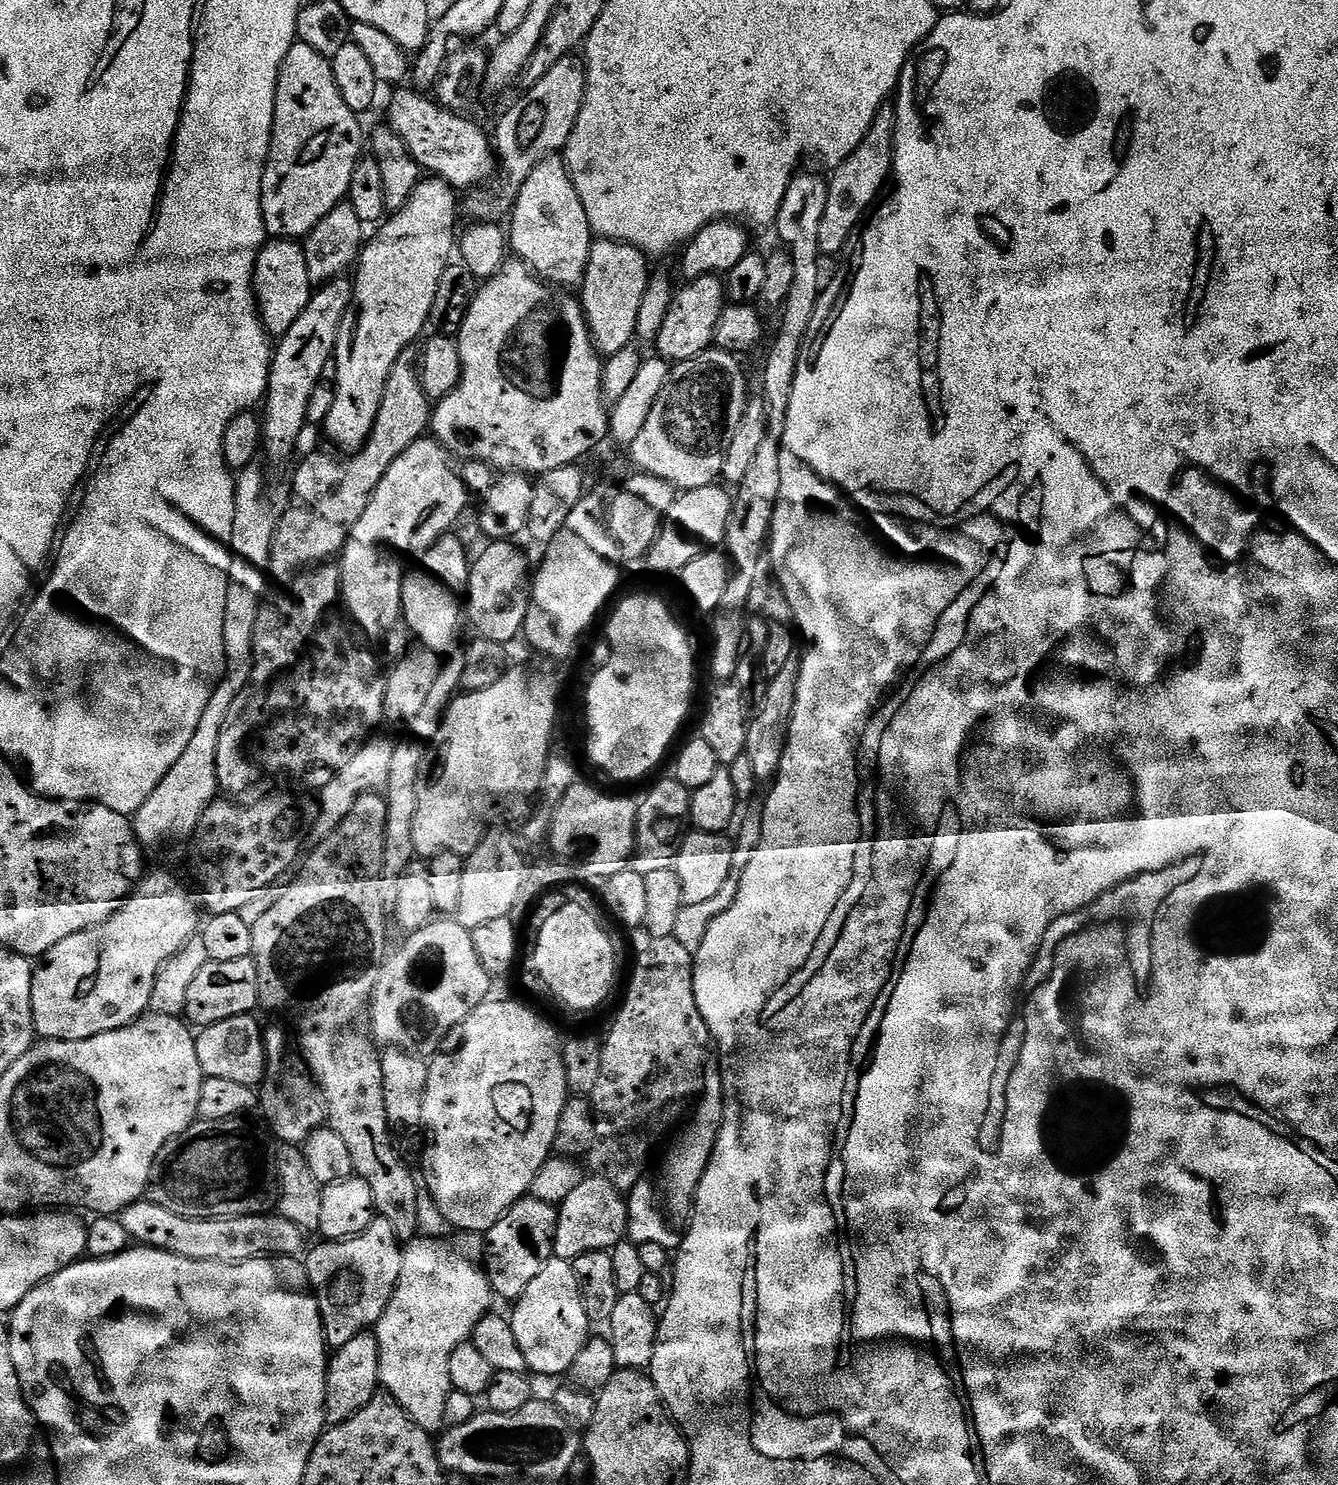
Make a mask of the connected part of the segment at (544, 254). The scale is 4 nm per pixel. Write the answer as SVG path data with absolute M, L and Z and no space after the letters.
M551 154L530 170L530 178L526 178L516 193L511 208L516 223L516 237L510 240L511 251L513 248L516 251L513 253L542 280L556 286L579 285L584 279L594 233L563 155Z

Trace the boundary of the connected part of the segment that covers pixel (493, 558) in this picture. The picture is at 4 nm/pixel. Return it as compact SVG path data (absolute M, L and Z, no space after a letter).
M492 540L489 543L489 548L485 550L484 553L481 554L480 557L475 557L474 563L471 565L470 571L468 573L468 587L466 589L466 616L472 619L472 624L477 628L479 635L481 637L497 640L498 643L502 645L507 645L509 643L508 640L512 640L515 636L519 637L521 635L522 629L524 627L524 619L526 618L526 614L528 613L528 605L532 603L532 589L530 587L530 568L528 572L528 560L524 557L524 552L520 548L515 548L515 543L509 542L508 540Z

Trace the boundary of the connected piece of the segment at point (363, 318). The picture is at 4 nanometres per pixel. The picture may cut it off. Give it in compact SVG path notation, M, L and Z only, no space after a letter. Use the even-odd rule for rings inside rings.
M439 178L421 179L418 186L414 186L414 194L410 194L410 198L404 206L397 212L391 213L375 229L376 237L369 239L365 243L358 263L355 265L354 283L352 285L352 304L346 310L346 314L342 318L342 326L338 330L338 338L336 339L336 350L334 359L336 362L336 393L334 394L334 404L330 406L330 412L324 419L322 431L337 444L335 447L340 450L355 450L361 448L368 440L368 435L372 432L374 422L378 418L378 410L382 406L382 398L386 390L386 382L390 378L390 370L394 366L394 362L398 362L398 354L402 354L409 347L408 344L424 327L429 327L432 307L434 306L434 298L438 294L438 282L442 282L442 274L448 269L450 261L453 259L454 253L458 248L458 227L456 228L456 208L458 212L458 200L456 204L457 189L451 184Z

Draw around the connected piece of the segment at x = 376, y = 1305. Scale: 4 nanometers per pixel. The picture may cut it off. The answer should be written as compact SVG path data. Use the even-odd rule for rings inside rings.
M377 1218L365 1232L346 1240L320 1242L313 1252L311 1249L307 1253L308 1280L312 1283L310 1291L320 1307L324 1338L329 1349L344 1348L352 1340L365 1335L366 1330L375 1329L384 1316L398 1286L404 1261L402 1244L396 1241L397 1232L389 1220Z

